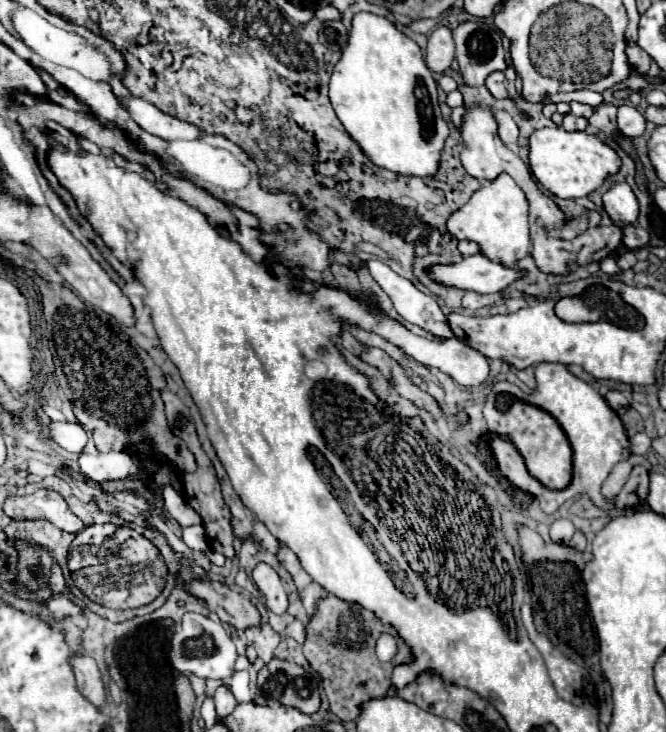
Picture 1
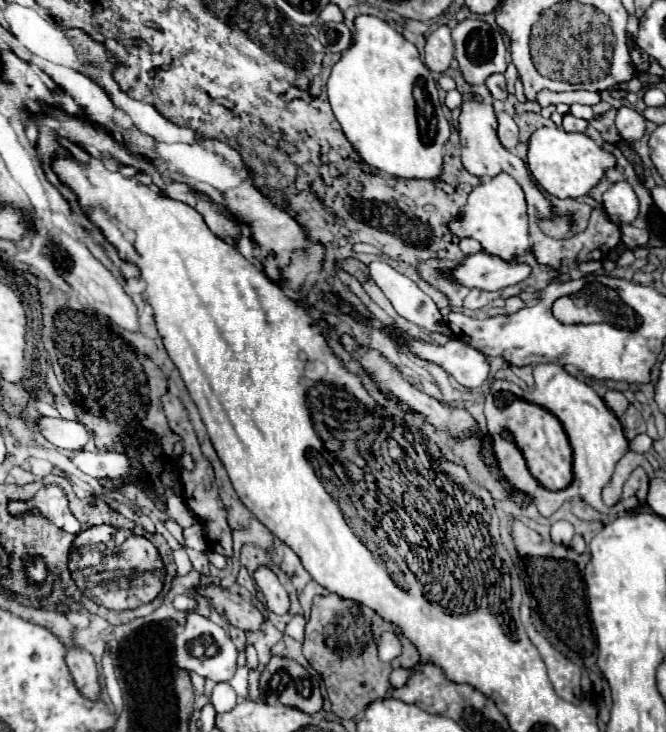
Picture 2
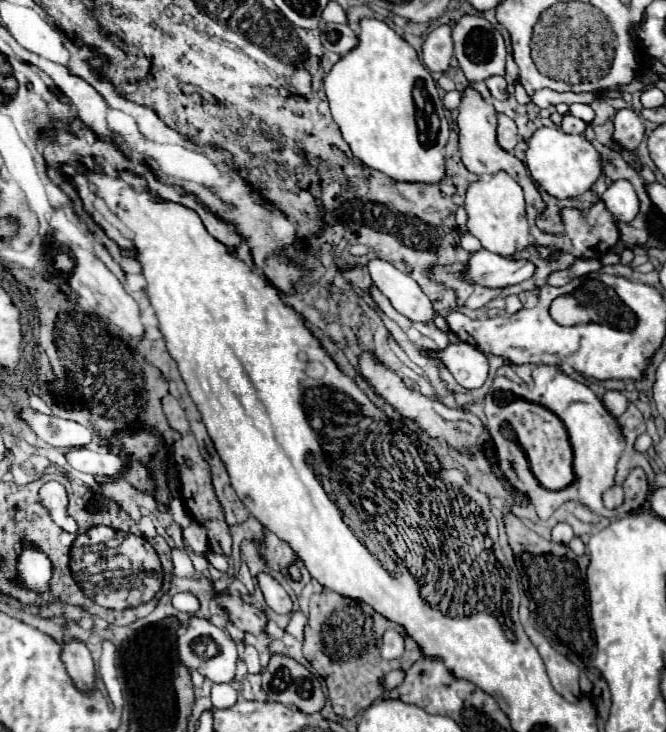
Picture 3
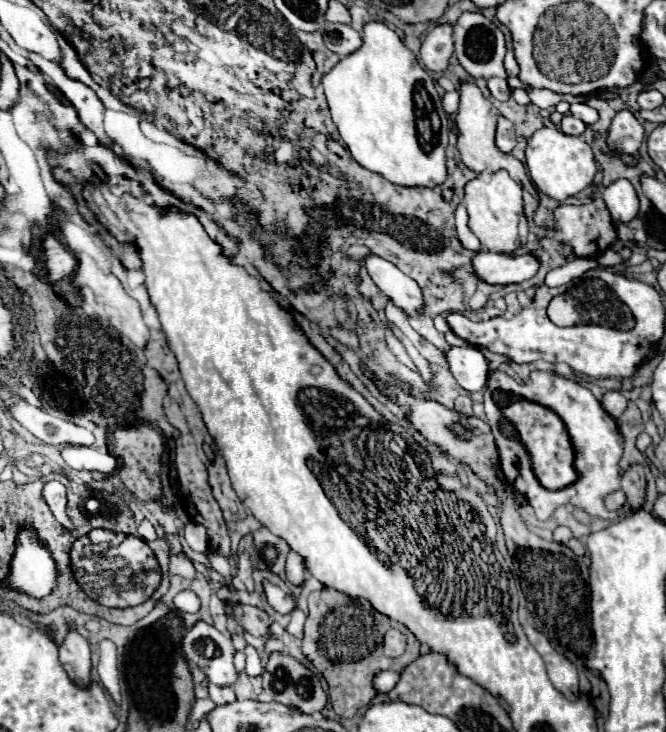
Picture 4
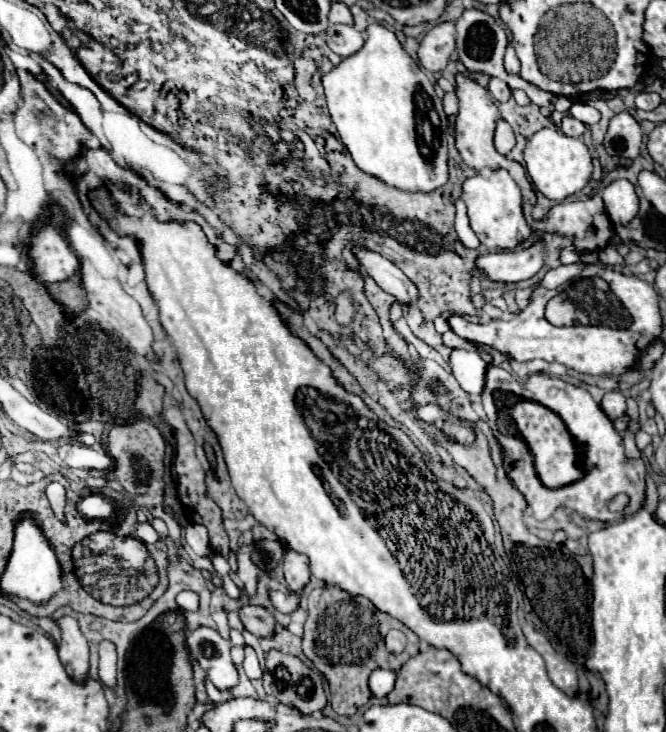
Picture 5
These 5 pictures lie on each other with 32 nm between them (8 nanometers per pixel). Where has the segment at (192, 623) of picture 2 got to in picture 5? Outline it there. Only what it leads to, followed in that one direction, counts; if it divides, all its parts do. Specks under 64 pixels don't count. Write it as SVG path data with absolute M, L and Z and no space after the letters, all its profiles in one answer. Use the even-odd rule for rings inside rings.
M208 626L192 630L186 636L186 648L192 660L196 660L208 678L216 684L216 688L228 690L238 684L238 670L230 658L232 644L230 640L222 638L218 630Z

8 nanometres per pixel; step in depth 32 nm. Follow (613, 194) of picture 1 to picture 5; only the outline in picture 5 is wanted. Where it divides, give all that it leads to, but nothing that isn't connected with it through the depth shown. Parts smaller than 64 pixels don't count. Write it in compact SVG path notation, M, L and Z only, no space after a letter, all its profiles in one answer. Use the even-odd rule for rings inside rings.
M614 180L602 190L602 200L612 224L628 224L638 212L638 196L628 180Z

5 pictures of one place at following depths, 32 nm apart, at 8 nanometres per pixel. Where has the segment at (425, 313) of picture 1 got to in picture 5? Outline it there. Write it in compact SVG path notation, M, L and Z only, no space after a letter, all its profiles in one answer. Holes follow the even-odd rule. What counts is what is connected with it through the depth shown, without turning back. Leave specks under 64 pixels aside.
M356 246L356 256L360 260L360 266L374 278L374 282L388 294L396 298L400 306L412 306L418 300L418 288L416 284L390 260L382 258L380 254Z

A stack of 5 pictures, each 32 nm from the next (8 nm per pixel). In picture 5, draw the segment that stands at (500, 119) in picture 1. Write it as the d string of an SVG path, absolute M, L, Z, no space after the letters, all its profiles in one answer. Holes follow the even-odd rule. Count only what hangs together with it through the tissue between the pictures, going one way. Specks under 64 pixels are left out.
M498 120L498 126L496 126L496 136L494 136L494 146L500 154L510 154L510 150L514 148L516 140L514 140L514 130L512 126L506 122L506 120Z

